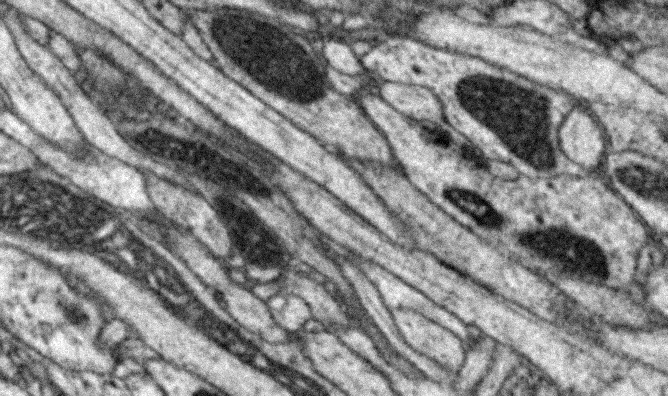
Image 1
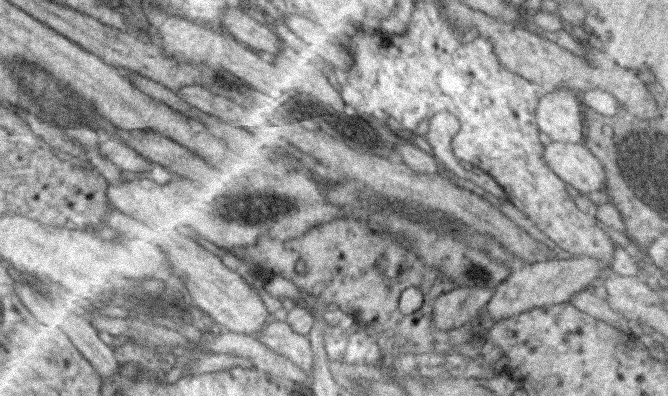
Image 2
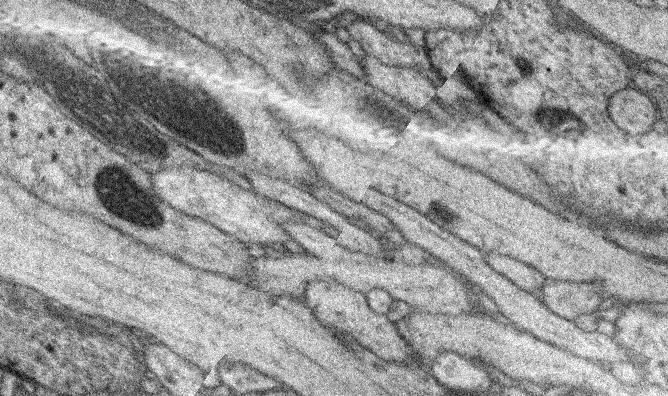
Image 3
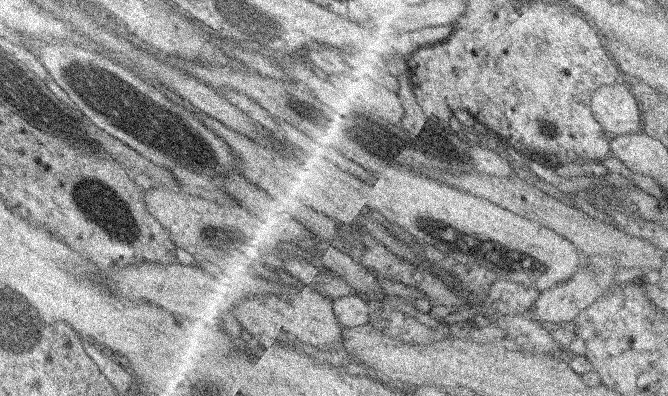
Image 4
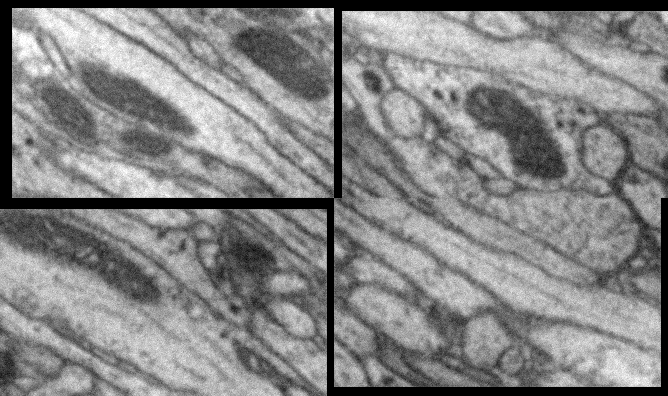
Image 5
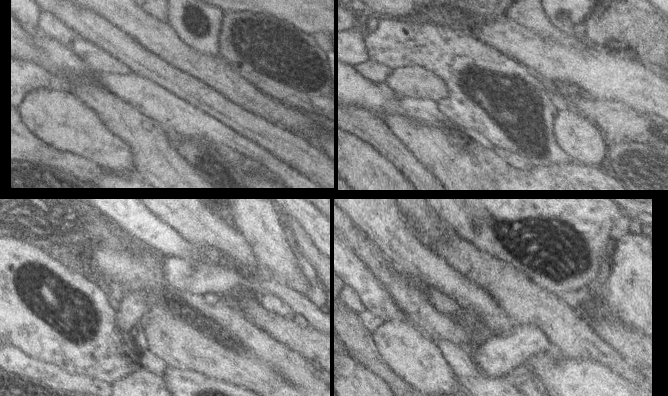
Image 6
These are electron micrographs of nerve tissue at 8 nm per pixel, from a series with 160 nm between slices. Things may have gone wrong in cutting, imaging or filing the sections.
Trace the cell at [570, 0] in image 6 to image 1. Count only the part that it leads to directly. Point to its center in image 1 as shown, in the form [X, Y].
[536, 13]

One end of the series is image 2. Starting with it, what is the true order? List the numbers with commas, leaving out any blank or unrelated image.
2, 4, 3, 5, 1, 6

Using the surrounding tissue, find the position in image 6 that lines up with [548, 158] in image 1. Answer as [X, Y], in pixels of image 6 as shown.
[548, 152]

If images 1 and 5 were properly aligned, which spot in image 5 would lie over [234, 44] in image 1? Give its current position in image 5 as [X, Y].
[247, 51]

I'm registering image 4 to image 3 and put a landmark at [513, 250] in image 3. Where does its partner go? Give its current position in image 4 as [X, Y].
[488, 261]

